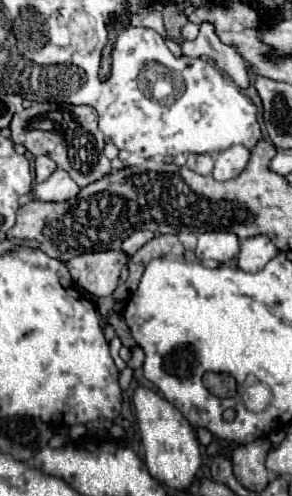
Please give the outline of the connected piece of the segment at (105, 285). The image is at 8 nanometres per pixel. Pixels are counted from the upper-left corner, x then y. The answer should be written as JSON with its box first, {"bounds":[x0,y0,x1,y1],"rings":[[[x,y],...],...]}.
{"bounds":[68,249,130,297],"rings":[[[122,249],[82,253],[68,261],[68,271],[72,273],[78,287],[86,289],[96,297],[110,295],[120,279],[120,271],[130,263],[130,257]]]}

